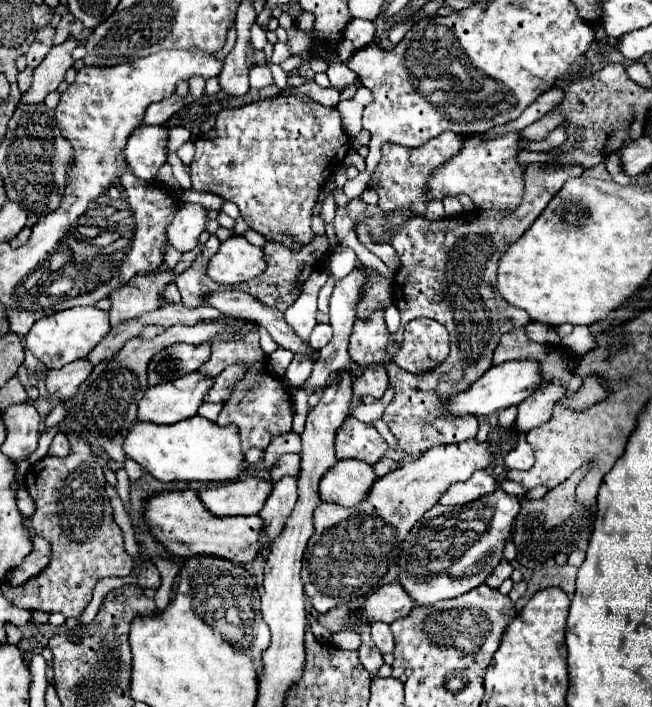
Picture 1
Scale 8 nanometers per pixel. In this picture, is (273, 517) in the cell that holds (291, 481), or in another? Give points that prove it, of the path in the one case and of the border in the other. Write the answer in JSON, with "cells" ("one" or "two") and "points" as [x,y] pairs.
{"cells":"one","points":[[275,498]]}

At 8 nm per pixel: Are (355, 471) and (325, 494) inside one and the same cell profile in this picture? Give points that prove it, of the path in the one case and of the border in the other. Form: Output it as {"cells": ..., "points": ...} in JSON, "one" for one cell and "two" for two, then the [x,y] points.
{"cells":"one","points":[[339,478]]}

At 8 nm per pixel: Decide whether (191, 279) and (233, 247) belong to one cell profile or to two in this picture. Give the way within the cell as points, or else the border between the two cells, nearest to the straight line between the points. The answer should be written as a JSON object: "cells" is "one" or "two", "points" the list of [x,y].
{"cells":"two","points":[[221,243],[217,254],[212,256],[208,264],[207,273],[214,282],[226,287]]}

